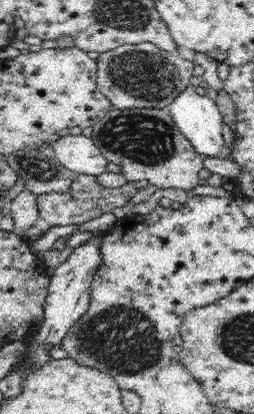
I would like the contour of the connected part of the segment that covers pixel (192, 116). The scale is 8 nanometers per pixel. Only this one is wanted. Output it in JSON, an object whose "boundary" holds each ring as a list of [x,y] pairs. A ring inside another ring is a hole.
{"boundary":[[[191,86],[185,88],[167,108],[168,113],[175,121],[175,126],[188,140],[193,150],[204,158],[219,158],[226,154],[225,140],[223,139],[223,116],[217,109],[215,102],[205,96],[201,90]]]}

